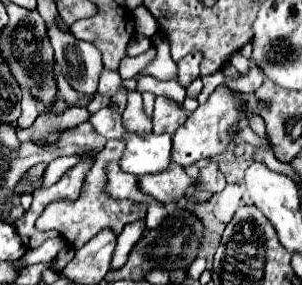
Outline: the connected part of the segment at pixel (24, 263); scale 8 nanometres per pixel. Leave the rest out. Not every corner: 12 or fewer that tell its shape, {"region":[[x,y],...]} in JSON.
{"region":[[61,237],[47,239],[37,249],[27,249],[21,269],[53,261],[65,247]]}

